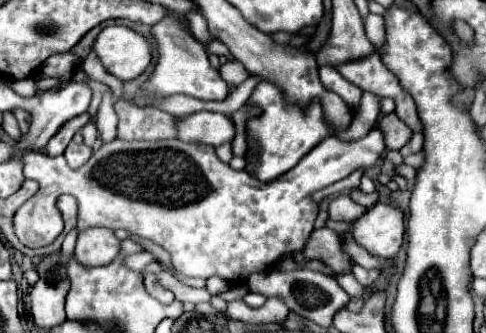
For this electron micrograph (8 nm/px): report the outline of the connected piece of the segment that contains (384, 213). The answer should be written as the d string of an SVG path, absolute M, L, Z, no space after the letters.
M376 202L354 222L352 236L376 256L394 258L404 240L404 212L396 202Z

